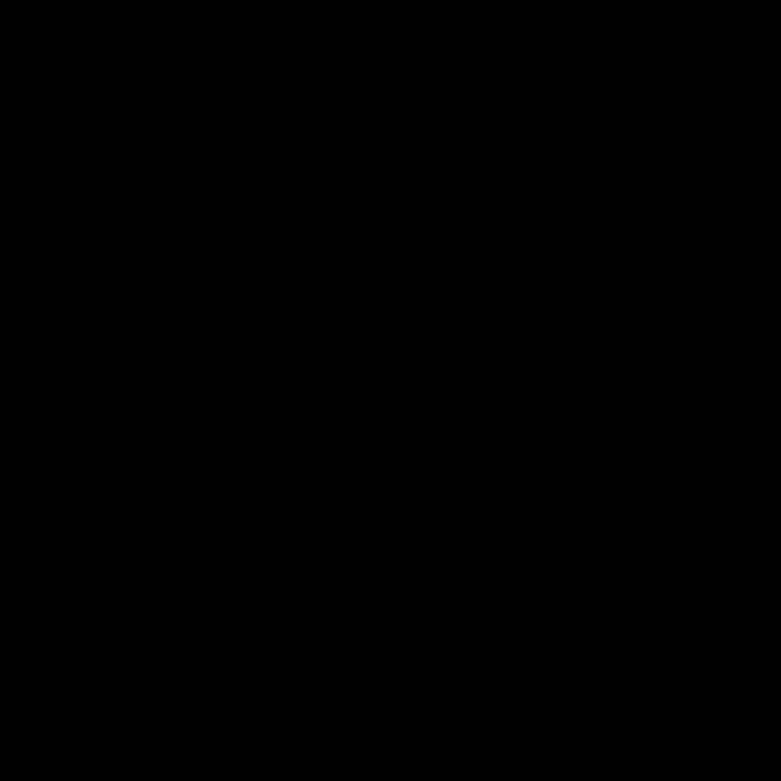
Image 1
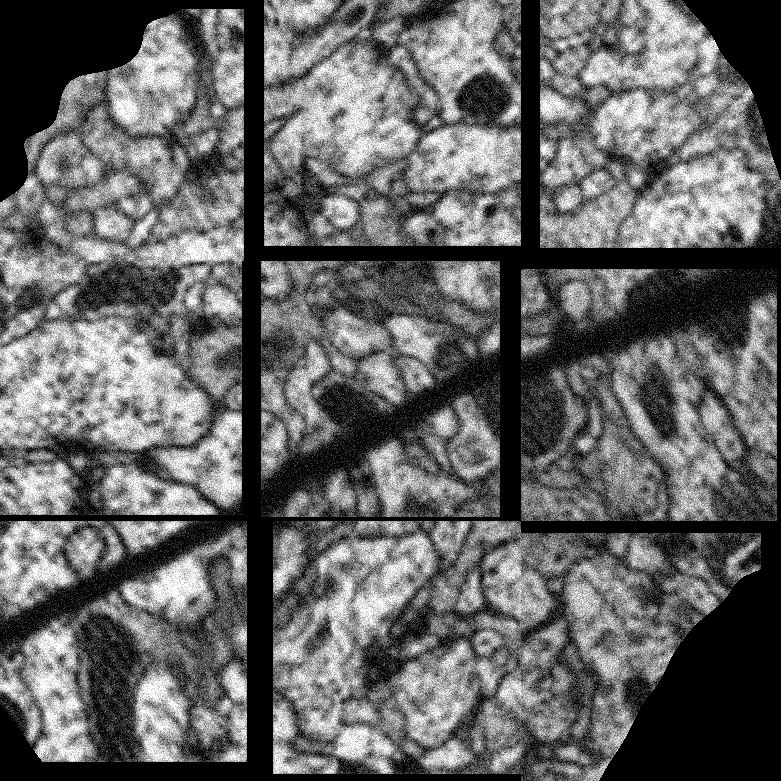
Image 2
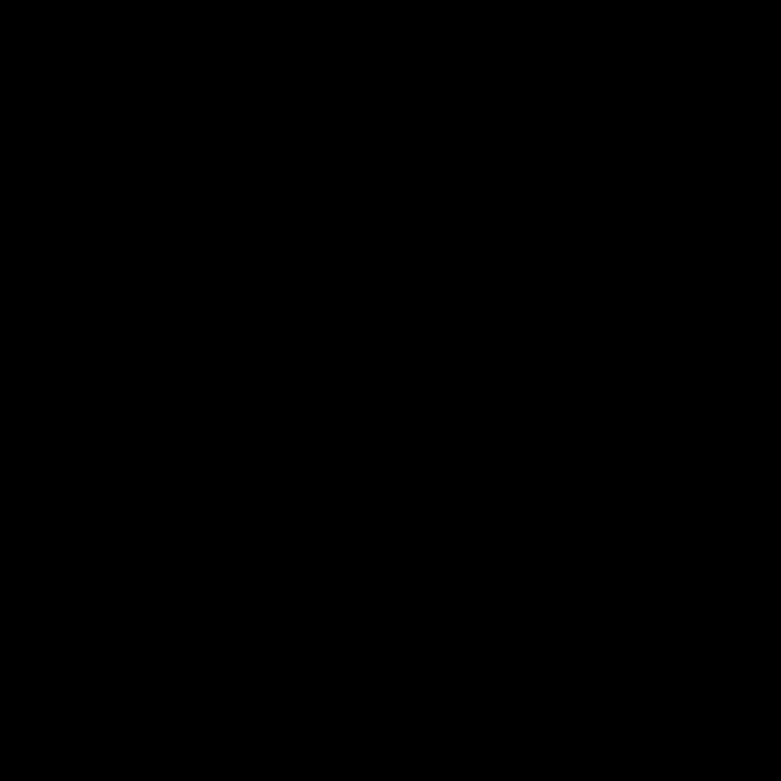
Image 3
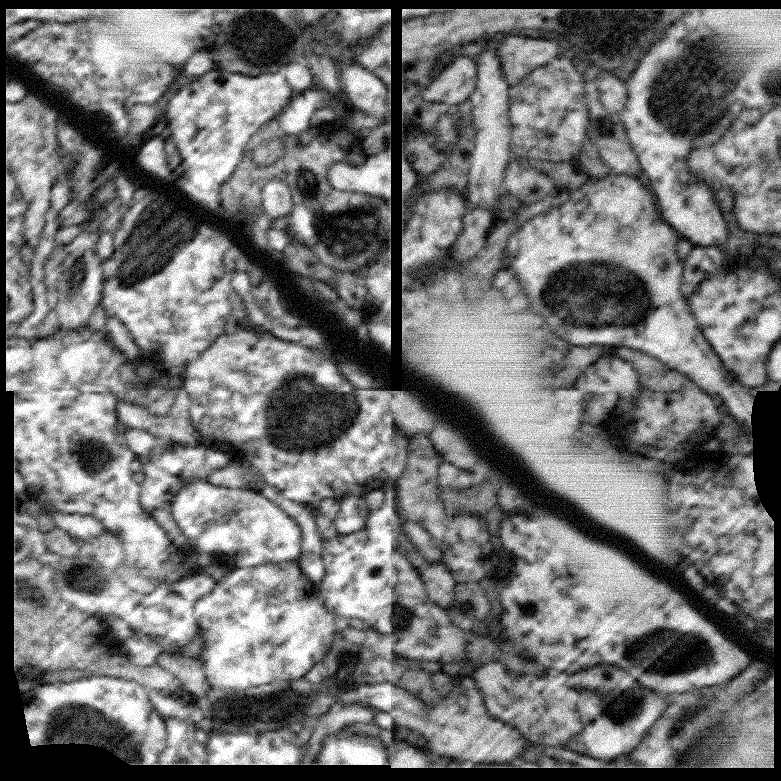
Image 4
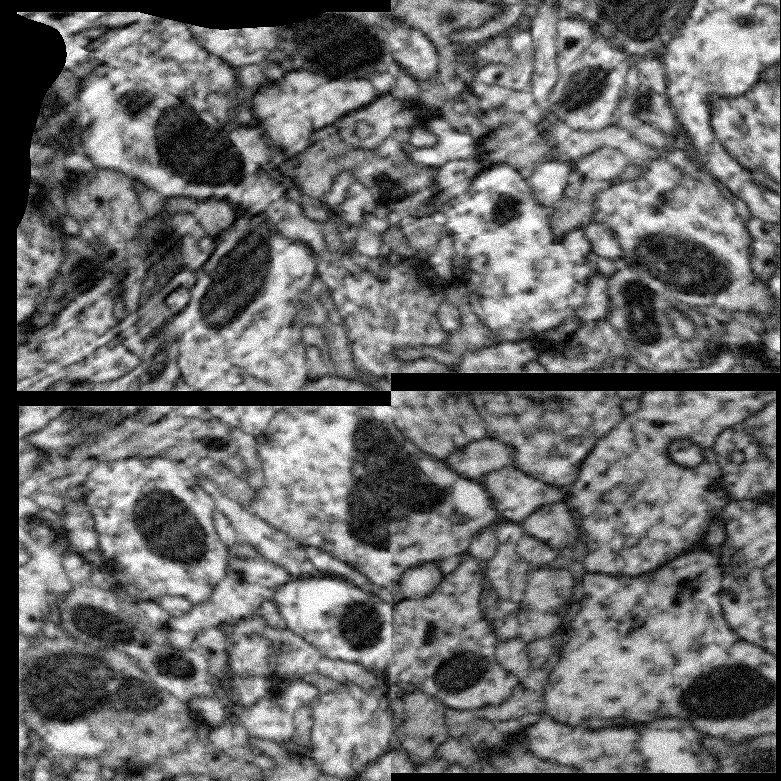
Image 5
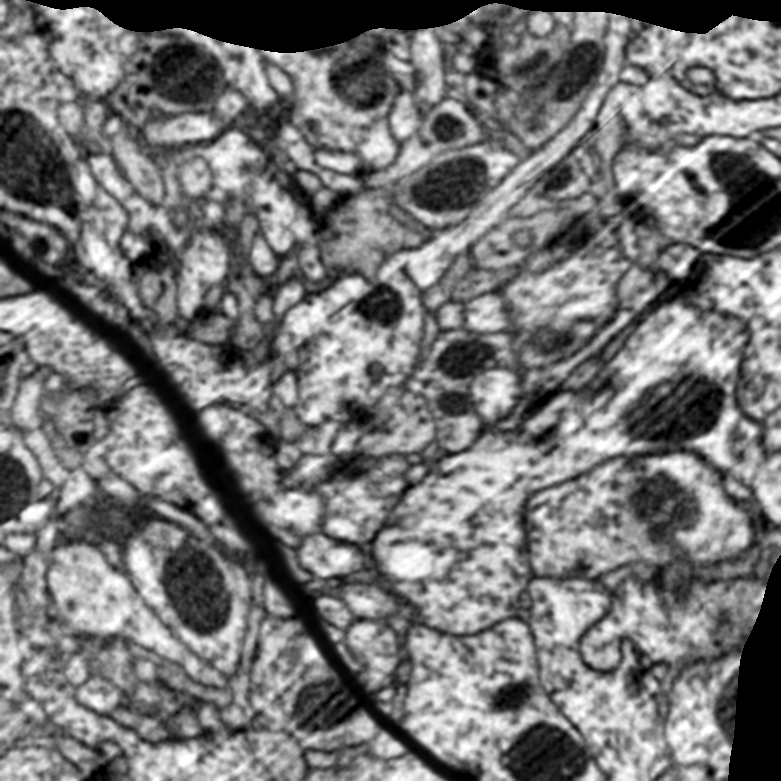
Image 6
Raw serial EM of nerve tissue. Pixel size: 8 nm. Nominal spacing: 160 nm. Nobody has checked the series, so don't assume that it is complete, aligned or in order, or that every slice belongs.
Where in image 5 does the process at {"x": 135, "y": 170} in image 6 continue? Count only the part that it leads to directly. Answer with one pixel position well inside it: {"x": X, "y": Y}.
{"x": 402, "y": 190}

